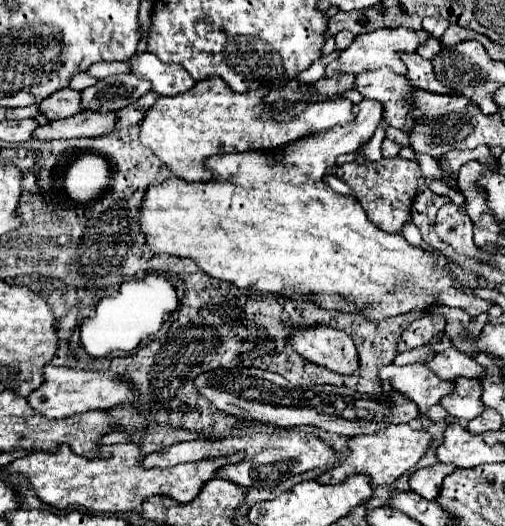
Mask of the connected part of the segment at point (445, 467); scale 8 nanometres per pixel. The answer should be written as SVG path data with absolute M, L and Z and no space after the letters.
M435 464L435 466L429 466L429 468L421 468L421 470L415 470L409 478L409 486L415 494L427 498L427 500L433 500L439 496L441 492L441 484L443 484L443 478L447 474L451 474L457 466L453 464Z

